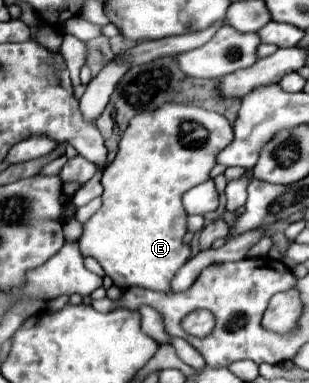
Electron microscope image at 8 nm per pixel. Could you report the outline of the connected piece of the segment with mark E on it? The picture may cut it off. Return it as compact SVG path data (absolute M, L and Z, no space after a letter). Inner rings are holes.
M169 102L167 106L159 106L157 110L131 118L119 142L119 152L115 160L103 172L103 206L83 226L83 236L79 238L81 254L93 256L103 266L105 274L113 280L113 284L123 290L127 286L143 286L157 292L169 292L171 278L191 256L191 248L183 242L183 236L187 232L187 212L181 204L181 196L193 186L211 178L209 172L217 164L215 158L219 150L223 150L231 142L233 126L225 116L191 104ZM195 134L207 134L207 138L203 138L195 146L187 146L185 138L191 138Z

